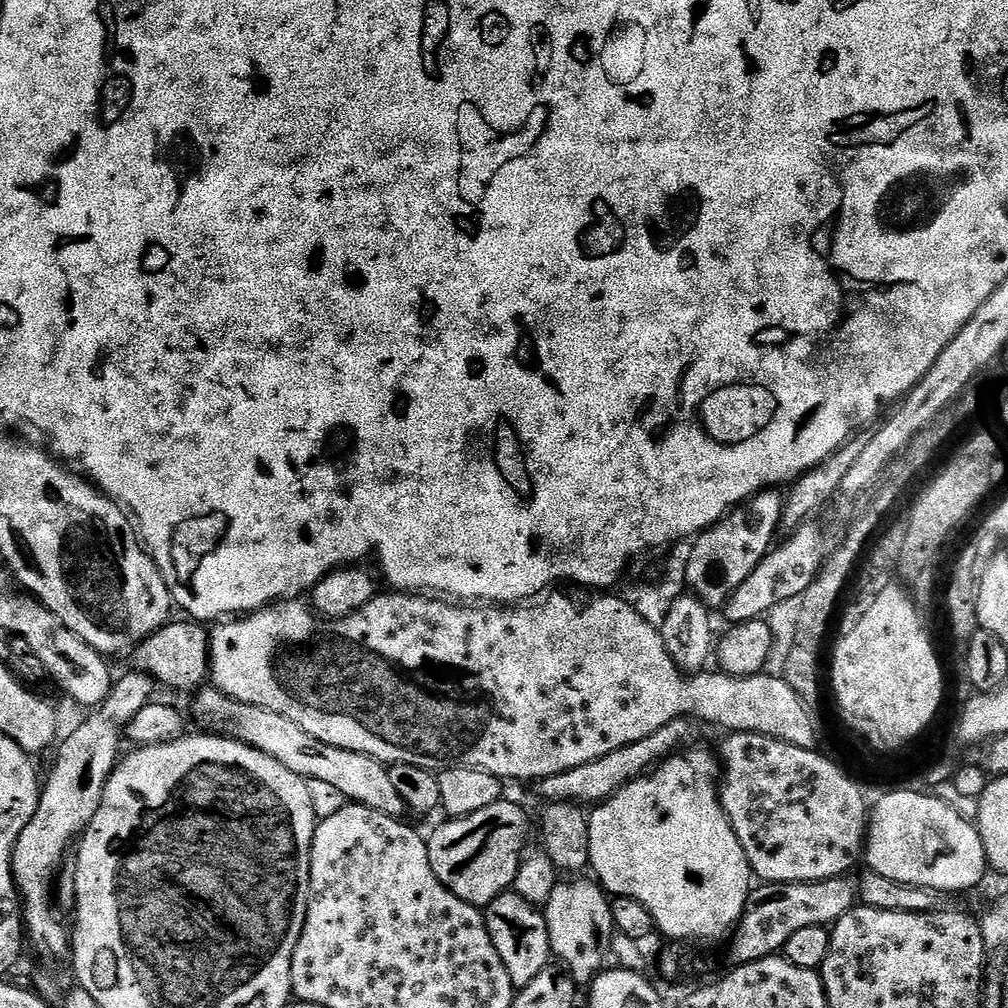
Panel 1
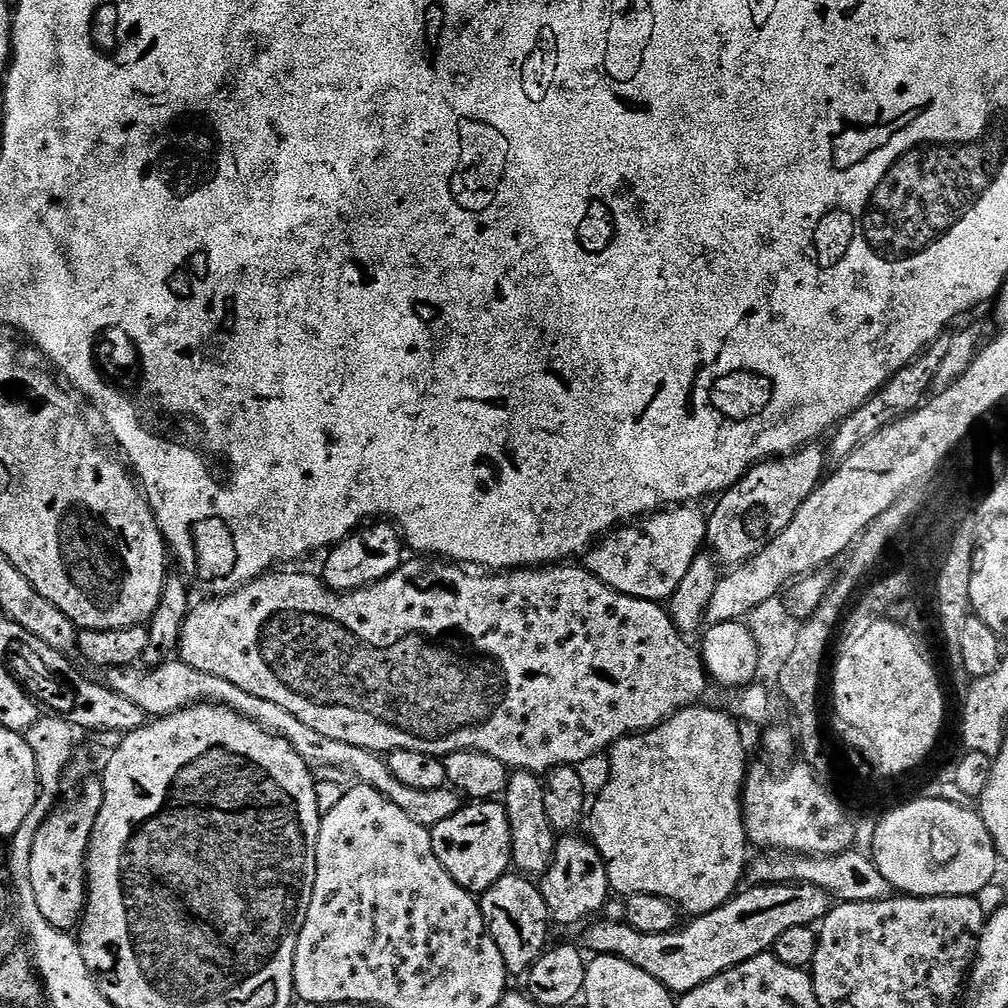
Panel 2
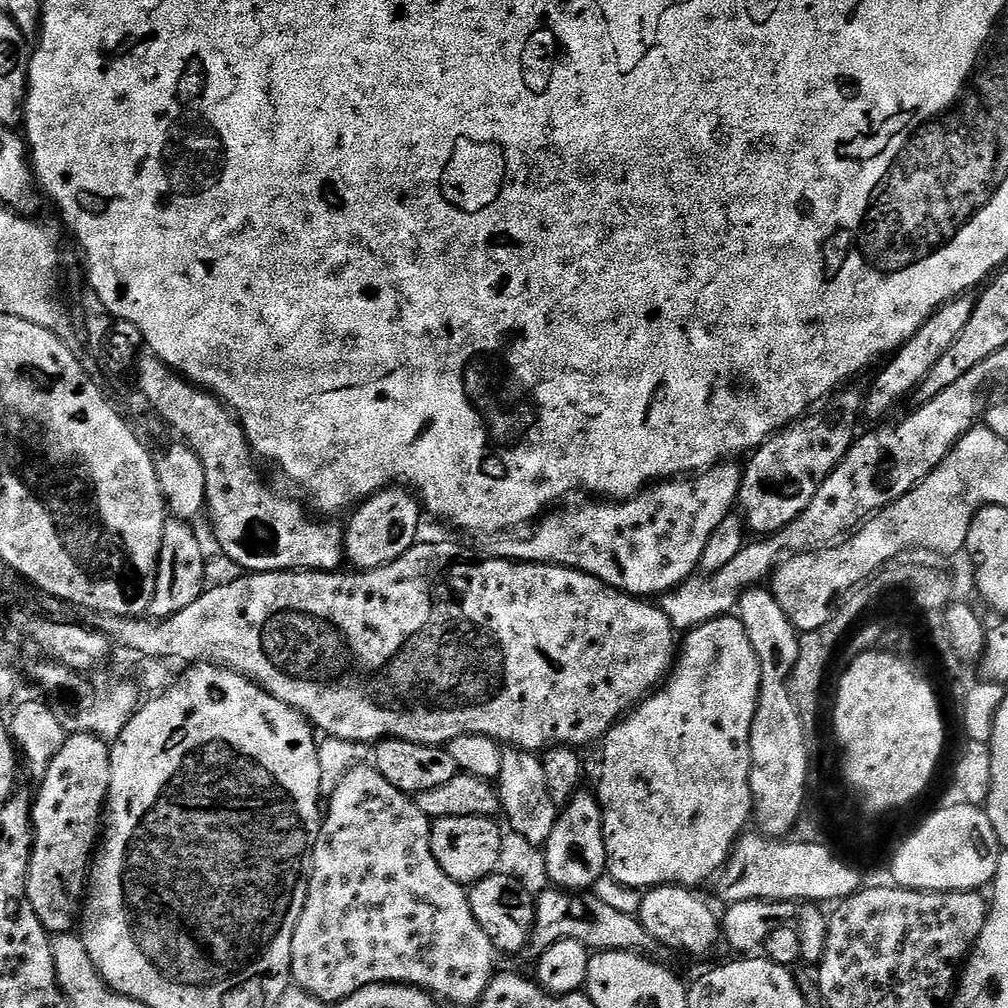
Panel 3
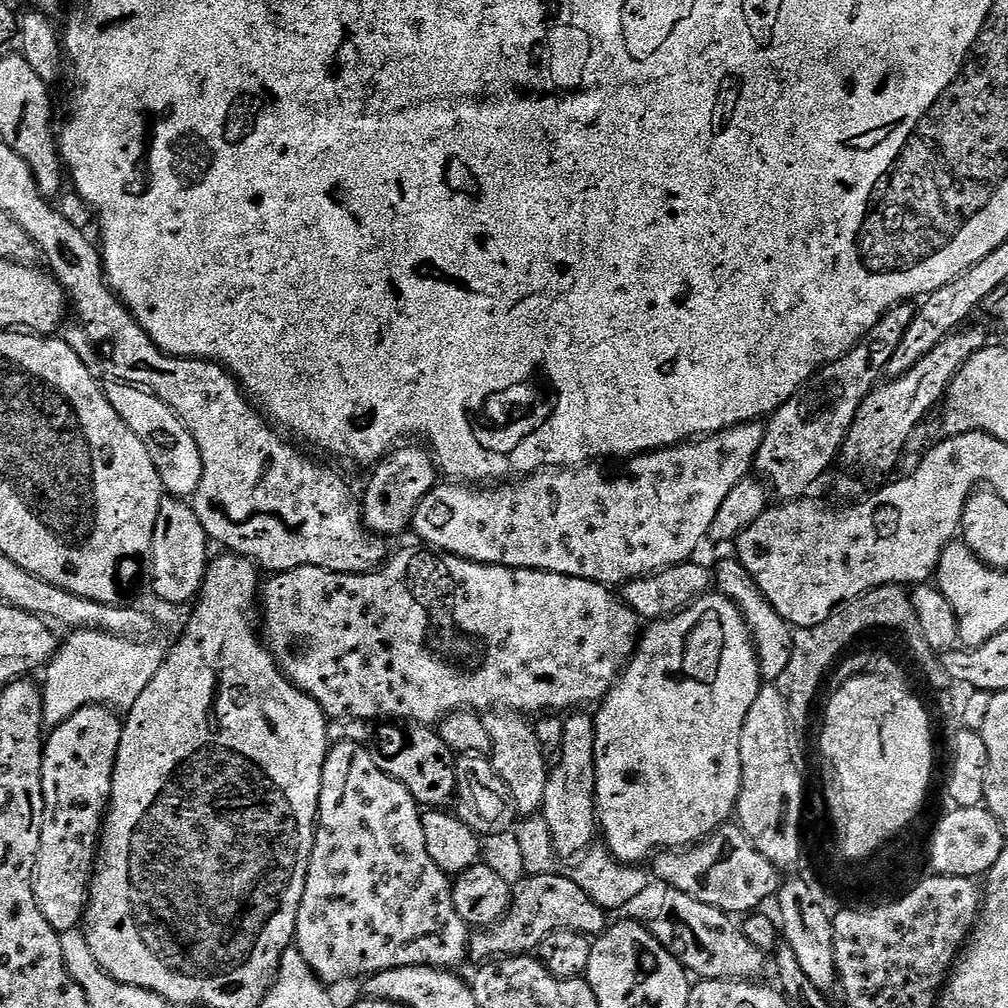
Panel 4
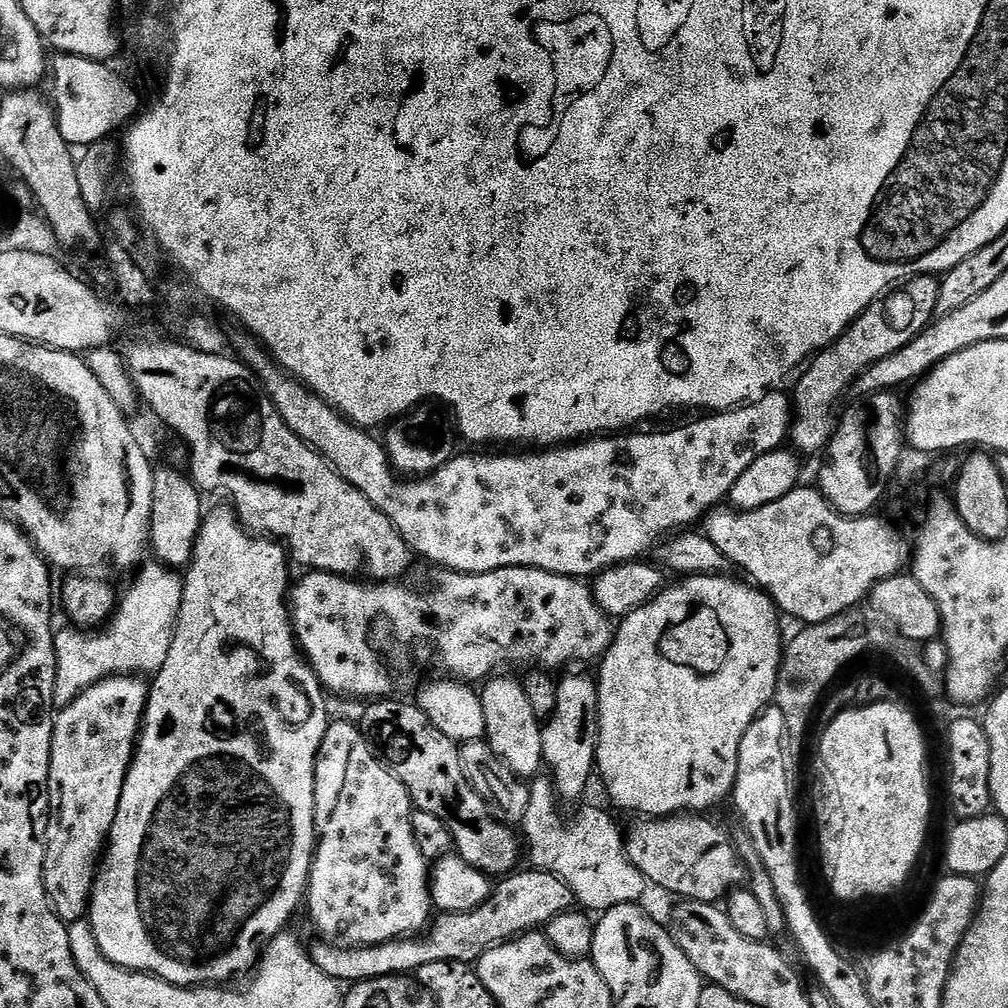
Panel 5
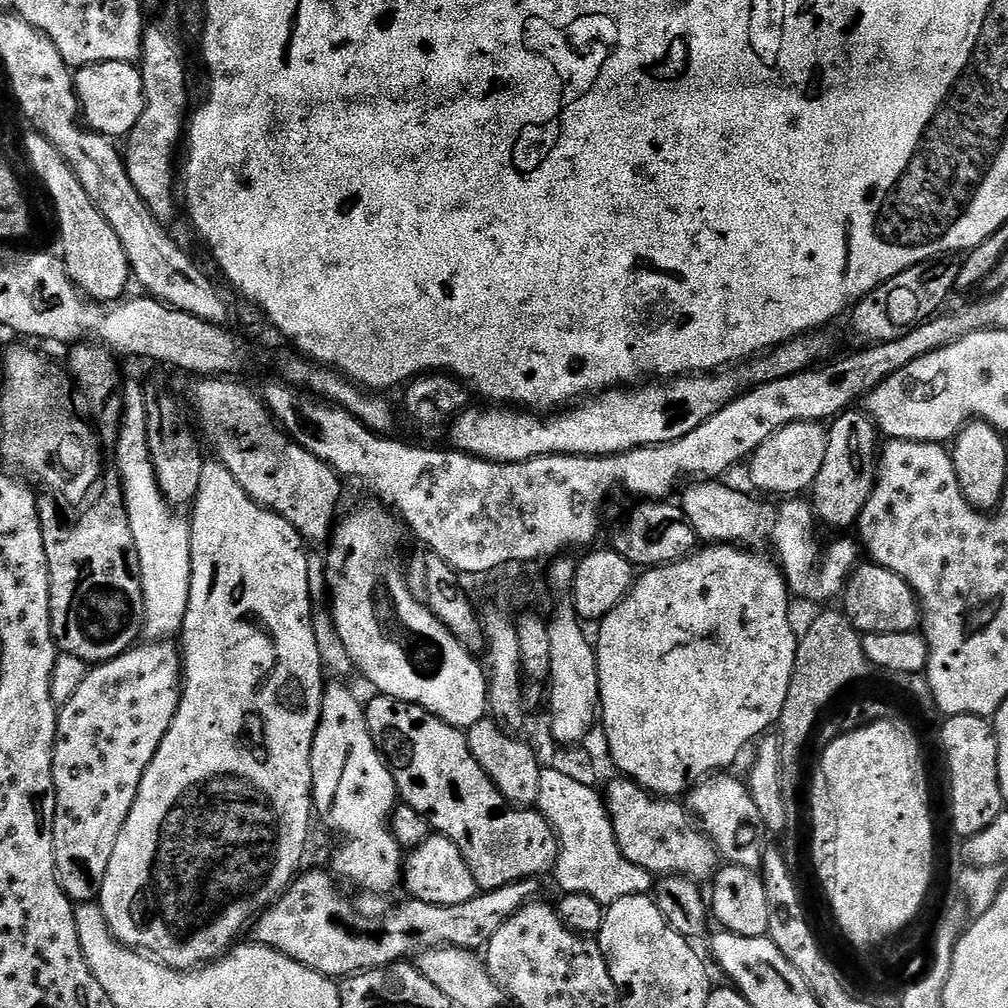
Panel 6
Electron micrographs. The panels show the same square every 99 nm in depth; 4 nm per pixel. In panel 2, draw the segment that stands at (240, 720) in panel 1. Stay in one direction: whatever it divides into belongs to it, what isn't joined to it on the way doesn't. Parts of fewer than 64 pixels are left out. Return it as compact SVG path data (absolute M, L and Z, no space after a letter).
M169 658L164 664L156 668L143 668L140 666L129 666L127 668L114 668L107 673L107 687L111 688L123 698L128 698L143 710L145 717L159 718L169 716L175 712L180 712L183 708L191 708L193 704L222 704L232 712L244 716L247 720L253 720L259 728L265 728L274 736L280 736L286 742L290 742L290 746L294 746L294 750L299 756L310 766L317 769L324 767L334 767L347 774L353 781L370 786L374 790L378 790L390 802L394 802L394 806L398 806L398 810L406 810L406 814L410 814L410 818L414 818L414 822L418 822L422 826L426 826L430 830L436 827L438 822L446 822L446 818L454 818L454 814L458 814L462 807L462 797L455 788L451 786L433 786L430 790L418 790L406 786L402 782L398 782L398 778L394 778L394 774L390 774L387 759L381 758L377 753L359 748L358 746L350 746L346 742L334 742L334 738L326 738L322 734L318 734L314 730L310 730L310 726L306 726L306 722L298 722L298 718L294 718L294 714L290 714L286 710L282 710L282 706L278 706L274 702L266 702L266 698L254 698L254 694L246 694L246 690L241 690L239 686L234 686L234 682L226 682L226 678L214 678L214 674L206 674L202 670L194 670L194 666L185 664L179 658Z

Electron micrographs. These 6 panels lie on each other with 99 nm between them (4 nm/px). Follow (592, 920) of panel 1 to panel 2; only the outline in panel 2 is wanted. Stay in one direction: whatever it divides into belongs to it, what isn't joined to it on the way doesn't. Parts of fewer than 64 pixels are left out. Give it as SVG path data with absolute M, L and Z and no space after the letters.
M564 834L557 839L554 858L538 887L548 907L549 917L560 924L583 925L589 918L603 913L604 906L610 899L608 871L602 854L591 839L584 837L583 840L580 834Z

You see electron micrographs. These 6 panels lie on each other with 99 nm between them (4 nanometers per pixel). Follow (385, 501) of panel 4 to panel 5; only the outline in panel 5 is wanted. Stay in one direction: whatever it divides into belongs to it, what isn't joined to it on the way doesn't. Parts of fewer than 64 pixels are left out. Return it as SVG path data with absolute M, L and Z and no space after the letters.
M439 402L422 403L416 408L411 408L409 412L403 412L402 415L397 416L387 425L386 431L388 433L382 436L382 447L388 453L389 464L404 478L430 476L442 466L446 466L446 462L450 462L458 452L458 448L456 448L456 440L458 441L456 418L447 404Z

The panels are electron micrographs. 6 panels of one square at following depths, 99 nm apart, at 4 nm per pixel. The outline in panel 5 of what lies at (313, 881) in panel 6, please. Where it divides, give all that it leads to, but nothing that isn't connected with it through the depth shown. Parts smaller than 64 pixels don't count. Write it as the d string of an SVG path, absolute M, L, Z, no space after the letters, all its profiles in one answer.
M527 870L528 872L513 871L503 877L493 887L488 900L482 906L478 906L472 912L446 912L437 915L431 921L430 927L423 933L422 938L401 938L391 940L385 944L373 944L371 946L341 946L336 942L319 942L311 945L312 961L330 979L337 982L359 982L362 980L373 980L379 976L403 976L414 974L422 966L430 962L462 962L463 964L475 965L486 950L495 948L497 944L503 944L505 940L515 940L517 936L523 936L525 932L543 929L551 920L558 918L558 914L569 911L573 907L574 897L570 886L562 882L549 872L539 870Z

